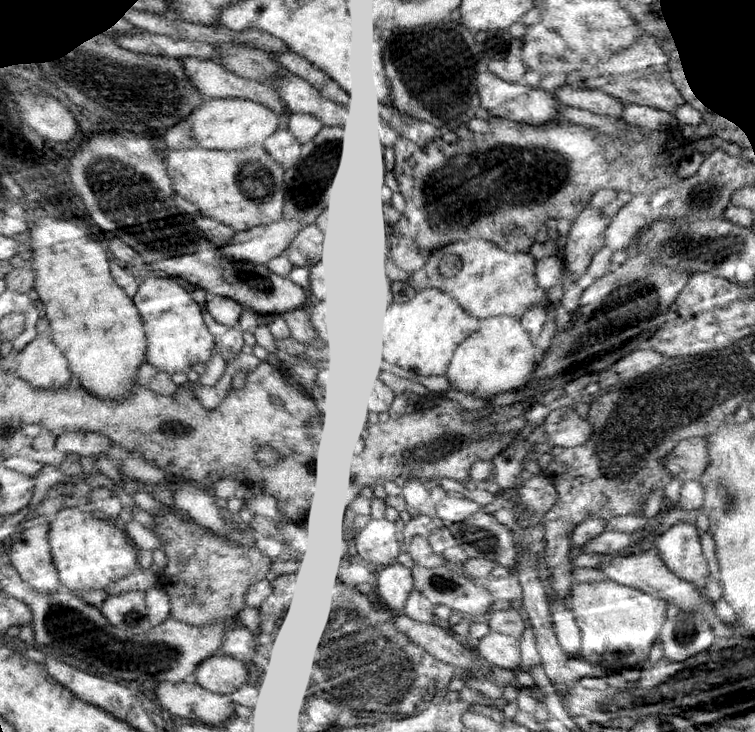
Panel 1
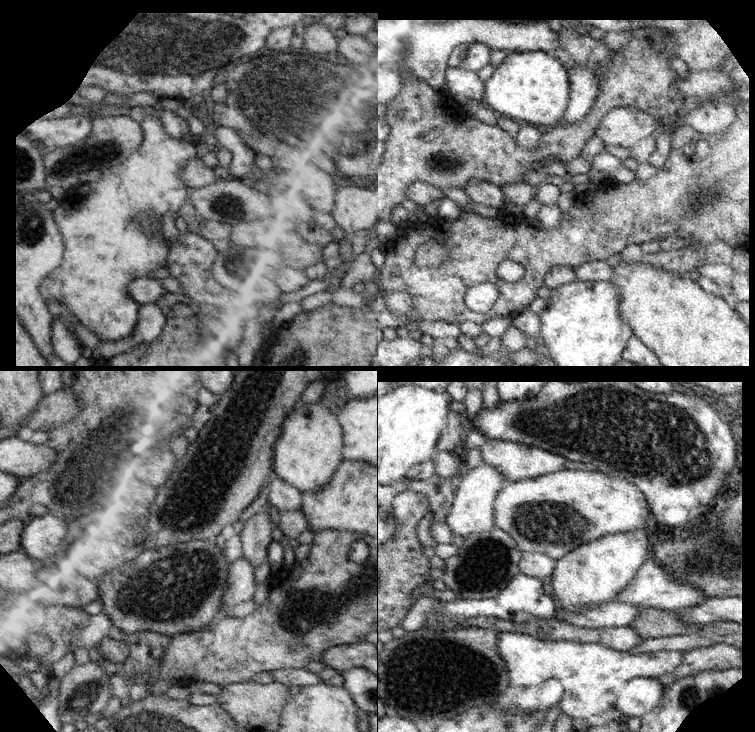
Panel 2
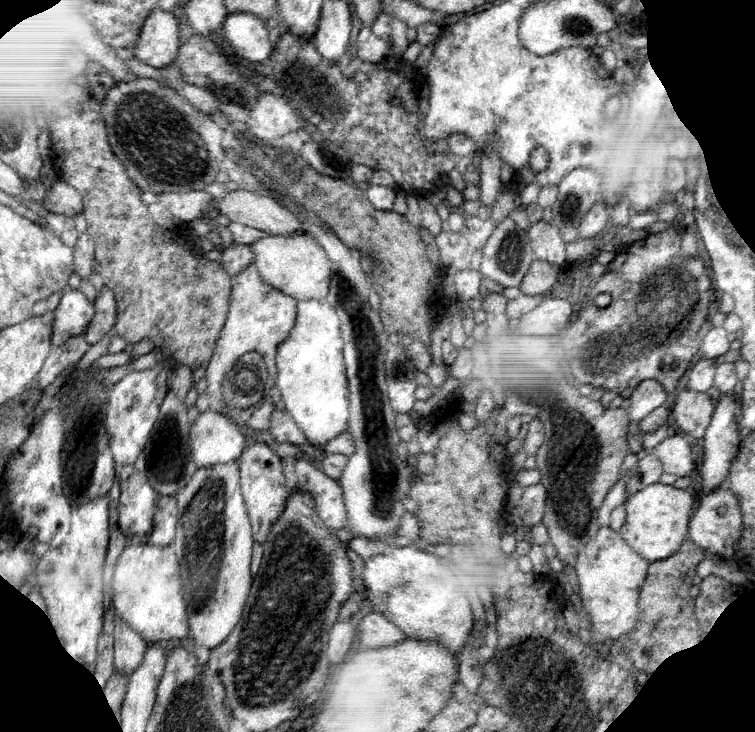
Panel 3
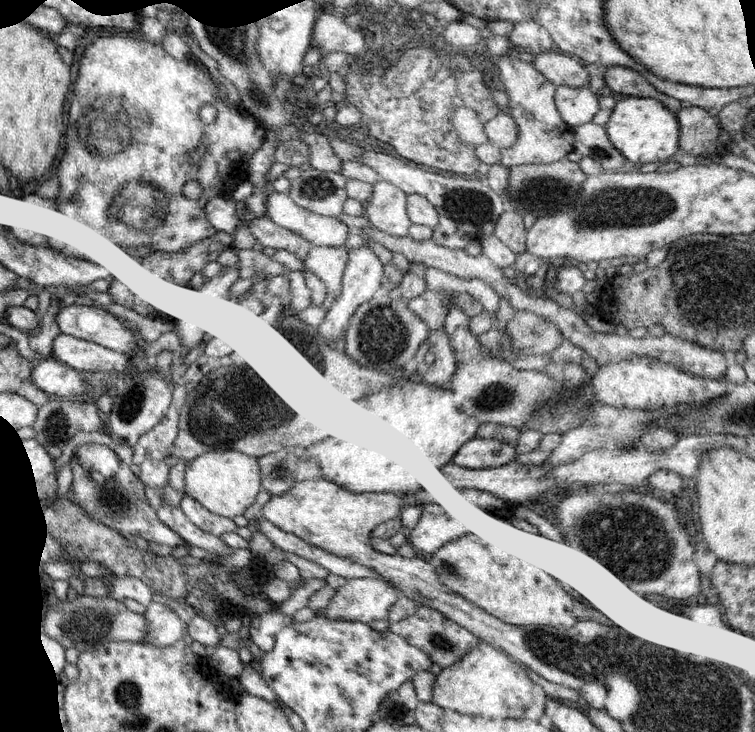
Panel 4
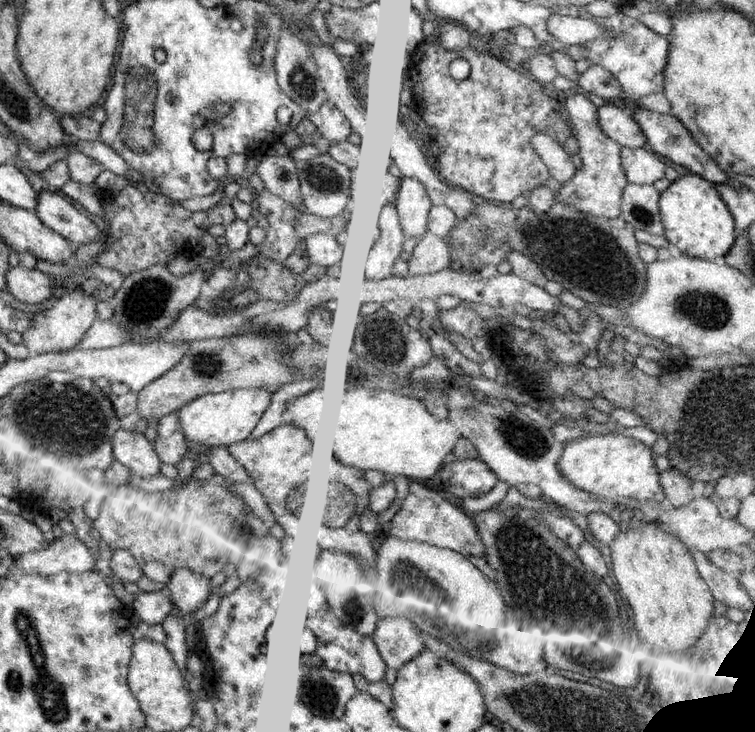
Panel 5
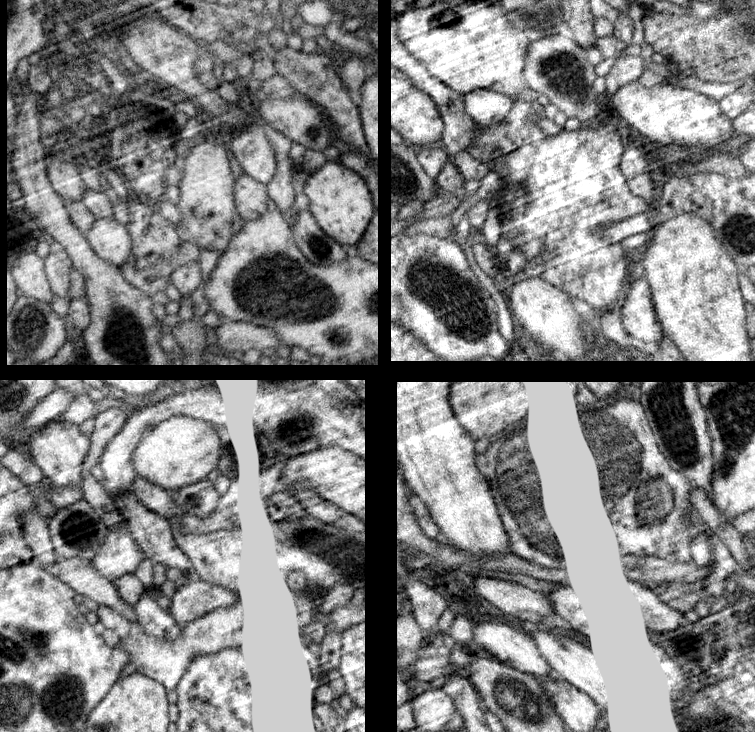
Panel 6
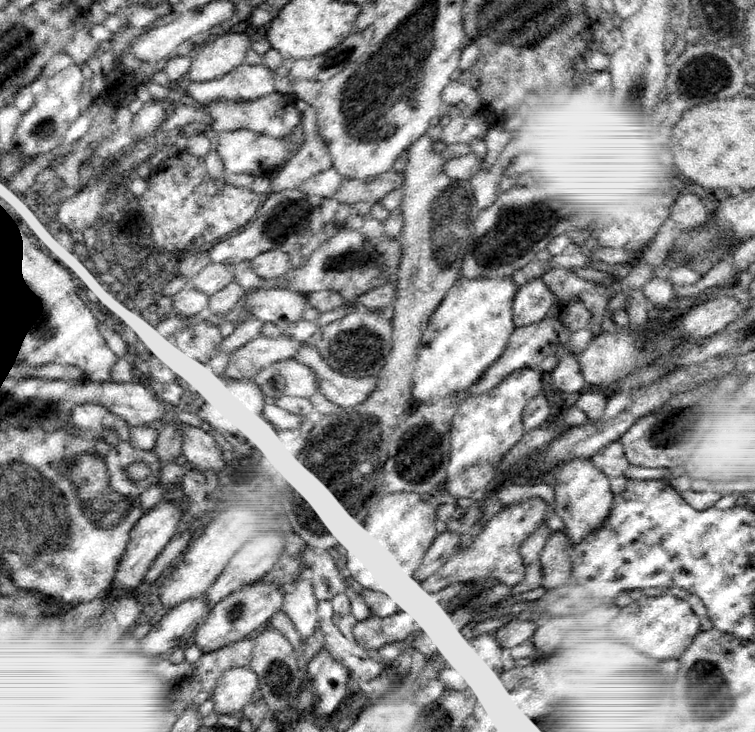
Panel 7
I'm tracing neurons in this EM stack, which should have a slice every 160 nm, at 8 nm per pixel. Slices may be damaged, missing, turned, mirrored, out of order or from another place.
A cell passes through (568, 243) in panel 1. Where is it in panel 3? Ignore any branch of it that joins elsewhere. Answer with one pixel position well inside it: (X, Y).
(263, 212)

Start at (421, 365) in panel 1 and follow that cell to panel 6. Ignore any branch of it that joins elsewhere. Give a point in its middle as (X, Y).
(471, 46)

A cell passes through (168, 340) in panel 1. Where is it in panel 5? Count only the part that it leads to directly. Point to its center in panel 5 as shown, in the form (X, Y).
(609, 466)

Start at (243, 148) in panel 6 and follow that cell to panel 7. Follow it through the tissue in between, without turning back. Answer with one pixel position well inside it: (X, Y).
(244, 83)

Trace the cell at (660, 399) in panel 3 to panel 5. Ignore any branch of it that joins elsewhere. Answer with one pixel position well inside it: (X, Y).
(551, 151)

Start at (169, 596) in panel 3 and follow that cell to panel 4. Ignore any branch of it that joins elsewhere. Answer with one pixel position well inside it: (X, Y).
(488, 681)

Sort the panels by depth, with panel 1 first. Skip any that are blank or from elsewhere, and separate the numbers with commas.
1, 2, 3, 5, 4, 7, 6

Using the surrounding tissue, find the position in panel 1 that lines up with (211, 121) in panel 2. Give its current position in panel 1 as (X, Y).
(451, 670)

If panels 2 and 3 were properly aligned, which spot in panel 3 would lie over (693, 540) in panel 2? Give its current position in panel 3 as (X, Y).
(186, 685)

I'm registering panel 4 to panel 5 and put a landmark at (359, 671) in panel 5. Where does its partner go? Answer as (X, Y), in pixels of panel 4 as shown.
(416, 667)

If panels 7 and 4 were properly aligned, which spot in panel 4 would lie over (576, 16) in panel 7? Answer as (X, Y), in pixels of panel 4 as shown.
(748, 318)

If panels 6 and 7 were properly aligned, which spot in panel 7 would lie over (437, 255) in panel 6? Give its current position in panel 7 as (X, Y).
(657, 398)

